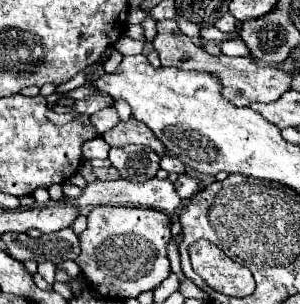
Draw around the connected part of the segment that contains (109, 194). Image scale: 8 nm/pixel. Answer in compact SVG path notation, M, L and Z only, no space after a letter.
M119 178L119 180L97 180L97 182L91 182L91 184L87 184L87 188L85 188L85 192L79 196L79 198L75 198L75 200L71 200L71 198L67 198L67 202L71 202L71 204L79 204L79 206L103 206L103 204L109 204L109 206L143 206L143 208L157 208L157 210L166 210L166 212L173 214L174 210L181 204L179 202L179 196L175 194L175 188L173 188L173 184L165 178L165 180L161 180L161 178L149 178L149 180L145 180L145 182L127 182L127 180L123 180L123 178Z

